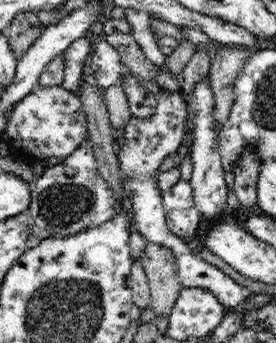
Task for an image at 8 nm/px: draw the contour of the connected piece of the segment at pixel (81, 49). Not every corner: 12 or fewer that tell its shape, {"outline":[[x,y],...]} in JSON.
{"outline":[[77,37],[62,50],[62,87],[78,95],[92,41]]}

